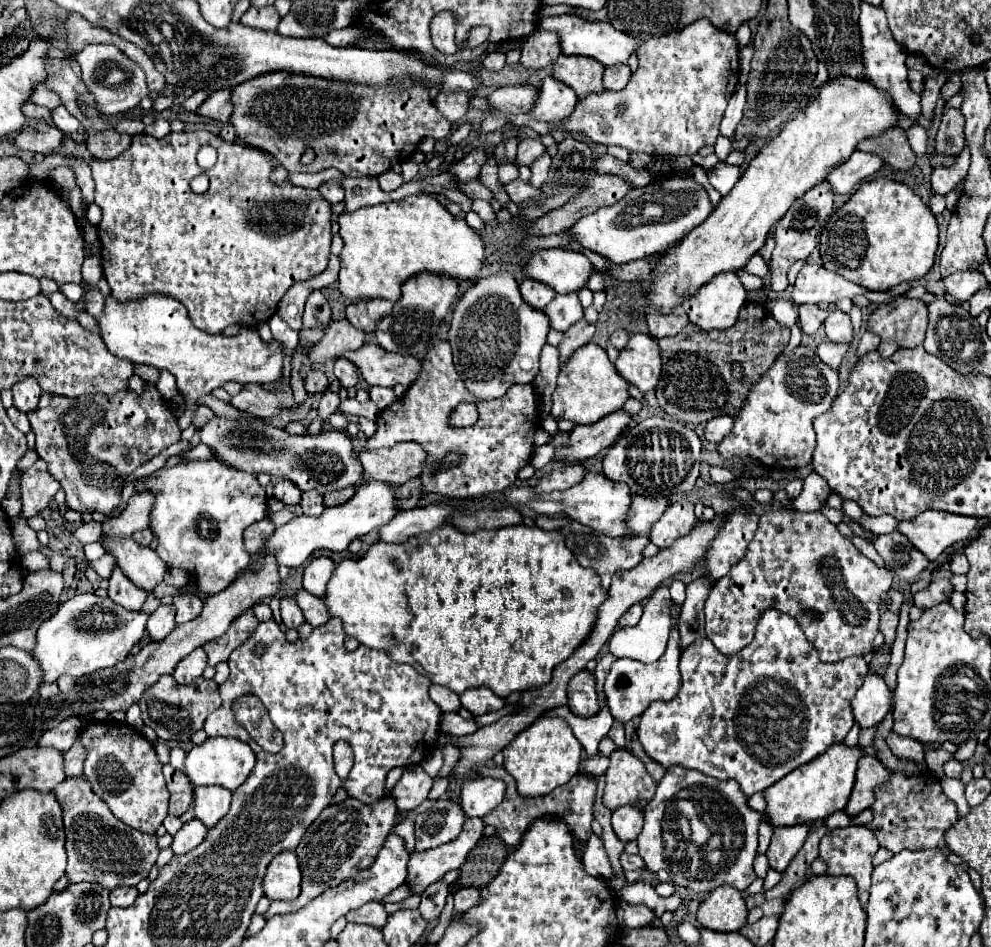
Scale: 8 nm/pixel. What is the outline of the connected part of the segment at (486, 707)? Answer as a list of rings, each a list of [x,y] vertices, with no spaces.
[[[476,687],[468,689],[460,695],[462,707],[466,707],[474,715],[484,715],[490,711],[500,711],[506,705],[504,697],[496,697],[496,693],[488,687]]]

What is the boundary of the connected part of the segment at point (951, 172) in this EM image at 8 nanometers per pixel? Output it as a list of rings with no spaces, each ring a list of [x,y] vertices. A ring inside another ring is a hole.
[[[966,144],[954,165],[950,165],[950,167],[936,167],[932,171],[930,183],[932,183],[934,193],[950,193],[966,177],[970,163],[970,149]]]

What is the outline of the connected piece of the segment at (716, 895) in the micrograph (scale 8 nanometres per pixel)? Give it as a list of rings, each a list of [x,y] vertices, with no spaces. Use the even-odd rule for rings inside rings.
[[[722,885],[714,889],[698,907],[698,923],[712,931],[740,931],[746,925],[748,907],[738,889]]]

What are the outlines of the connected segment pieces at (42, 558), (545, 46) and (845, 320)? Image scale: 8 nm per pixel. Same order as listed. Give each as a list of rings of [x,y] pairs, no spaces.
[[[32,551],[32,553],[24,555],[22,557],[22,565],[28,567],[30,571],[42,571],[42,569],[48,569],[50,567],[48,557],[42,551]]]
[[[534,31],[522,45],[520,65],[536,71],[536,69],[542,69],[542,67],[554,63],[560,53],[562,53],[560,43],[556,41],[556,37],[552,37],[552,33]]]
[[[832,307],[828,311],[828,319],[824,321],[824,329],[826,335],[832,343],[850,343],[852,341],[852,323],[850,323],[850,315],[846,315],[844,311]]]

